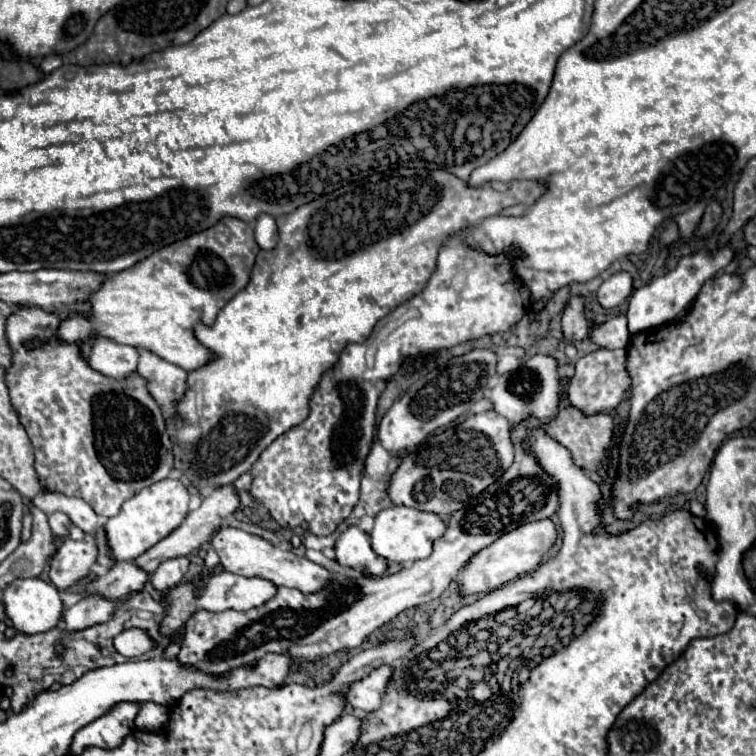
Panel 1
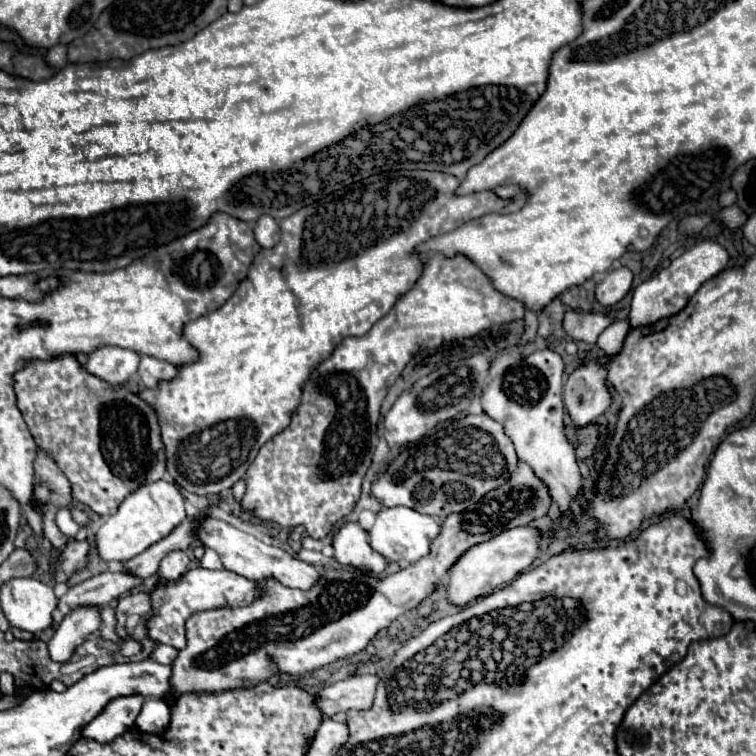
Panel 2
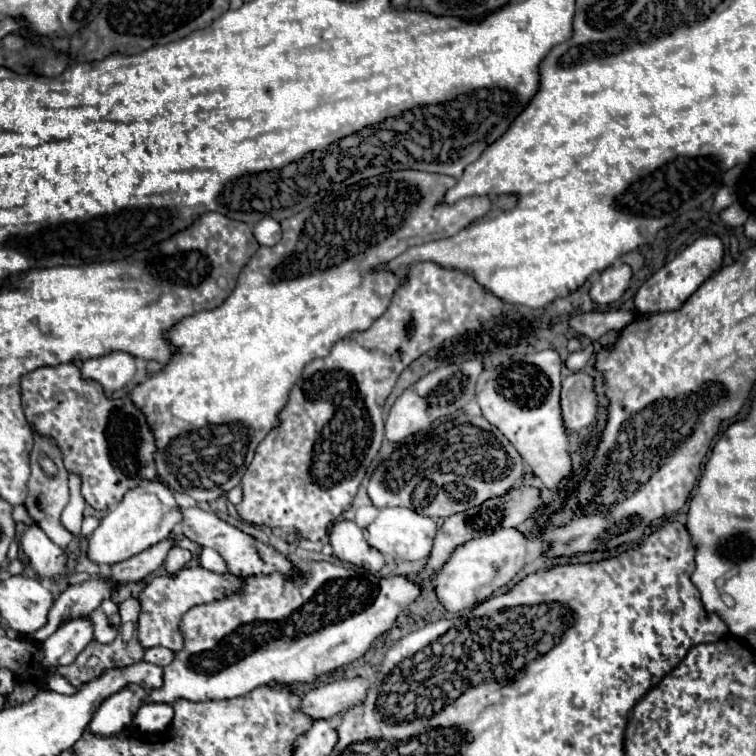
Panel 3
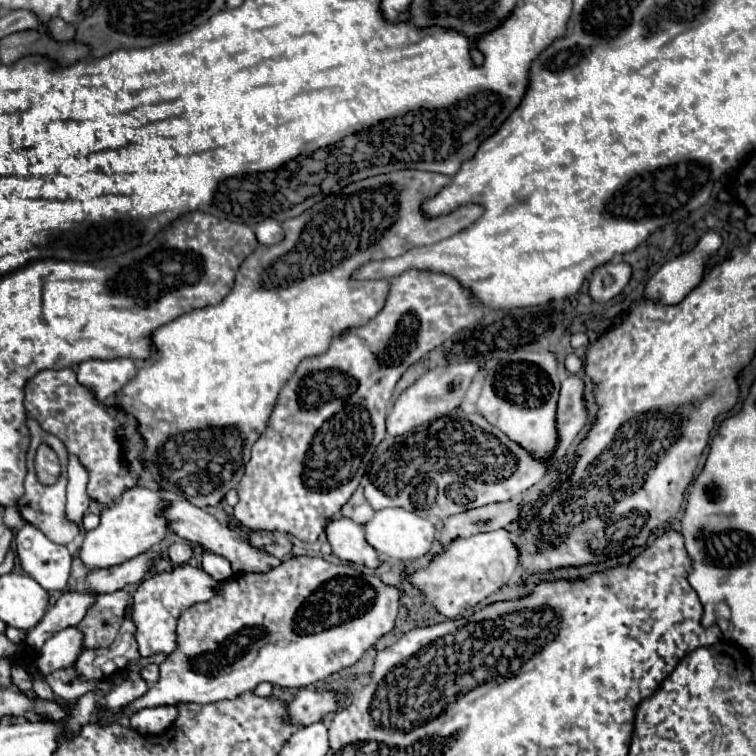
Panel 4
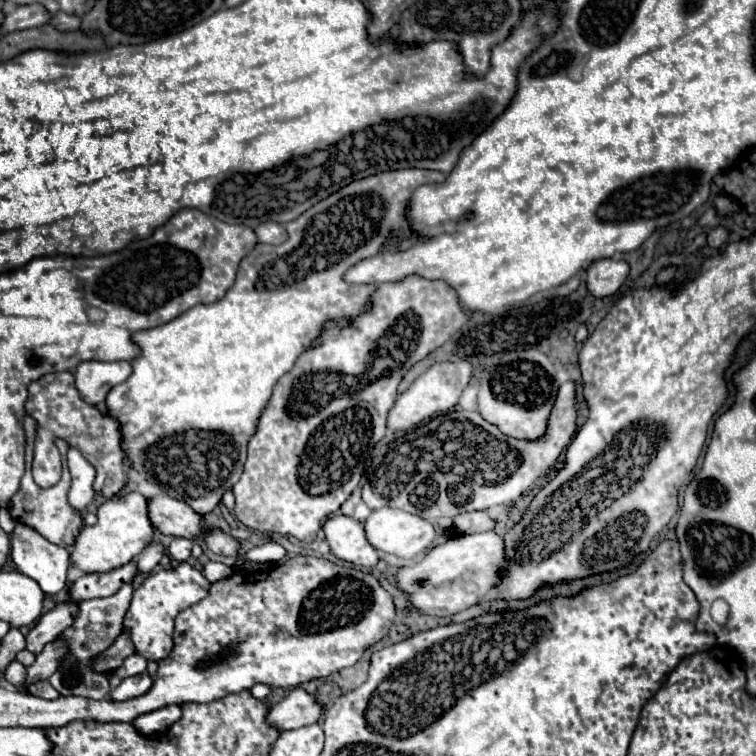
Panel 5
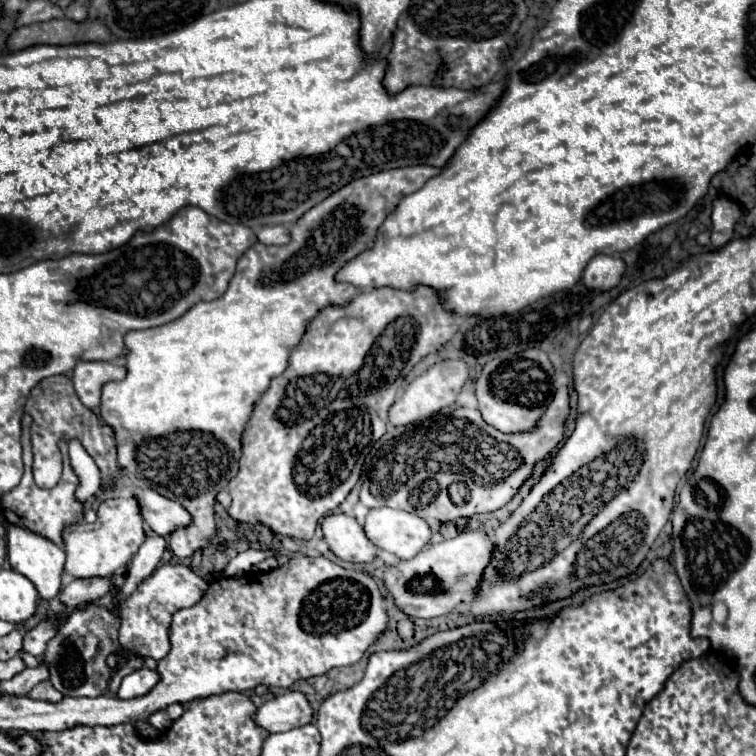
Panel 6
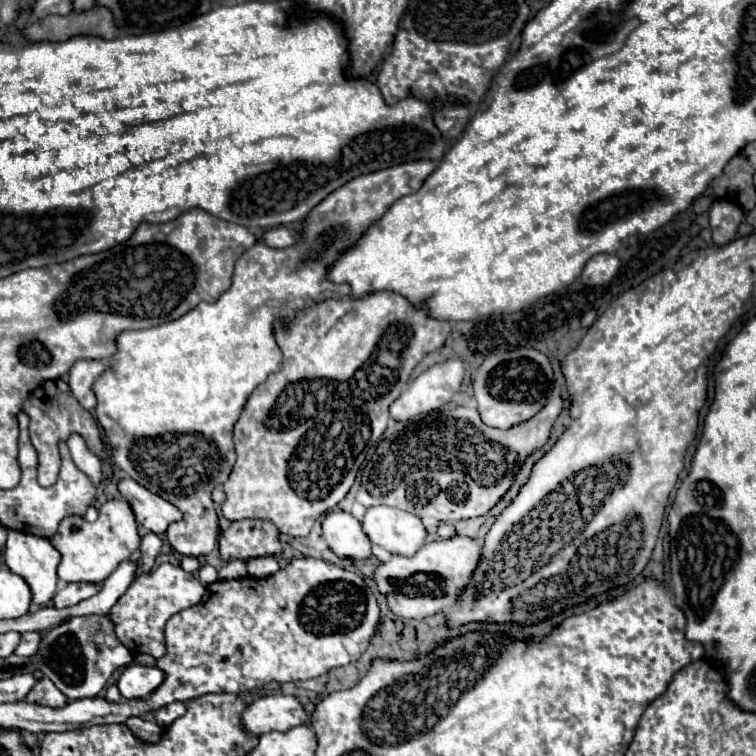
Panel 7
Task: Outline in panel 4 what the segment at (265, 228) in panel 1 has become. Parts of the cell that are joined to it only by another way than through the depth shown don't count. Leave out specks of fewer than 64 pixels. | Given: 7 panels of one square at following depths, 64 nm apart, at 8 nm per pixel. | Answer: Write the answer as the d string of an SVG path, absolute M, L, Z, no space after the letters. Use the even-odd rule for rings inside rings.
M266 218L264 222L260 222L254 232L256 232L256 238L260 244L278 244L284 238L282 226L272 218Z

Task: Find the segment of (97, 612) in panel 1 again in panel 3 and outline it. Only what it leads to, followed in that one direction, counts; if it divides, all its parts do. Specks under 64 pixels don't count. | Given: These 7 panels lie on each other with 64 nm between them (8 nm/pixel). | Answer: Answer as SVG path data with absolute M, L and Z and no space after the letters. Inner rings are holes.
M78 618L78 620L68 620L56 634L52 634L44 644L44 658L42 666L44 668L54 668L54 666L68 666L76 660L76 656L88 646L92 640L92 622L88 618Z

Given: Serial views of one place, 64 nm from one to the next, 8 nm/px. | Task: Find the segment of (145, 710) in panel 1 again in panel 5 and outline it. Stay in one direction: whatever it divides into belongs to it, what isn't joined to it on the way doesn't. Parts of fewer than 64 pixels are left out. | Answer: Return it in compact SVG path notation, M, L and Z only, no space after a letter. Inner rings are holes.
M172 704L172 706L164 706L160 710L142 714L132 724L136 726L136 730L140 734L160 734L160 732L168 730L168 726L172 726L172 722L176 722L178 718L180 718L180 706Z

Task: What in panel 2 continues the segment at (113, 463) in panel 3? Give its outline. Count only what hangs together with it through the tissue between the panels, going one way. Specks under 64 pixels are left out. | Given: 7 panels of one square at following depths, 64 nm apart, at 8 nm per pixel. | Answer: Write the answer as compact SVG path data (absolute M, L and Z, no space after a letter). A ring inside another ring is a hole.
M74 356L30 362L14 374L18 408L36 440L50 452L72 484L74 500L90 506L100 516L110 516L120 502L146 482L164 476L164 444L154 410L122 386L112 388L88 374Z

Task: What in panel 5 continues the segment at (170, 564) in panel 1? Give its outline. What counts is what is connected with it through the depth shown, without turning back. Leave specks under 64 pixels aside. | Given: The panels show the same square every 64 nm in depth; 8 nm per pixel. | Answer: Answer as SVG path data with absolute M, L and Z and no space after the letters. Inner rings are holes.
M174 538L168 546L168 552L174 560L178 562L184 562L190 558L192 554L192 546L194 546L194 540L192 538Z

